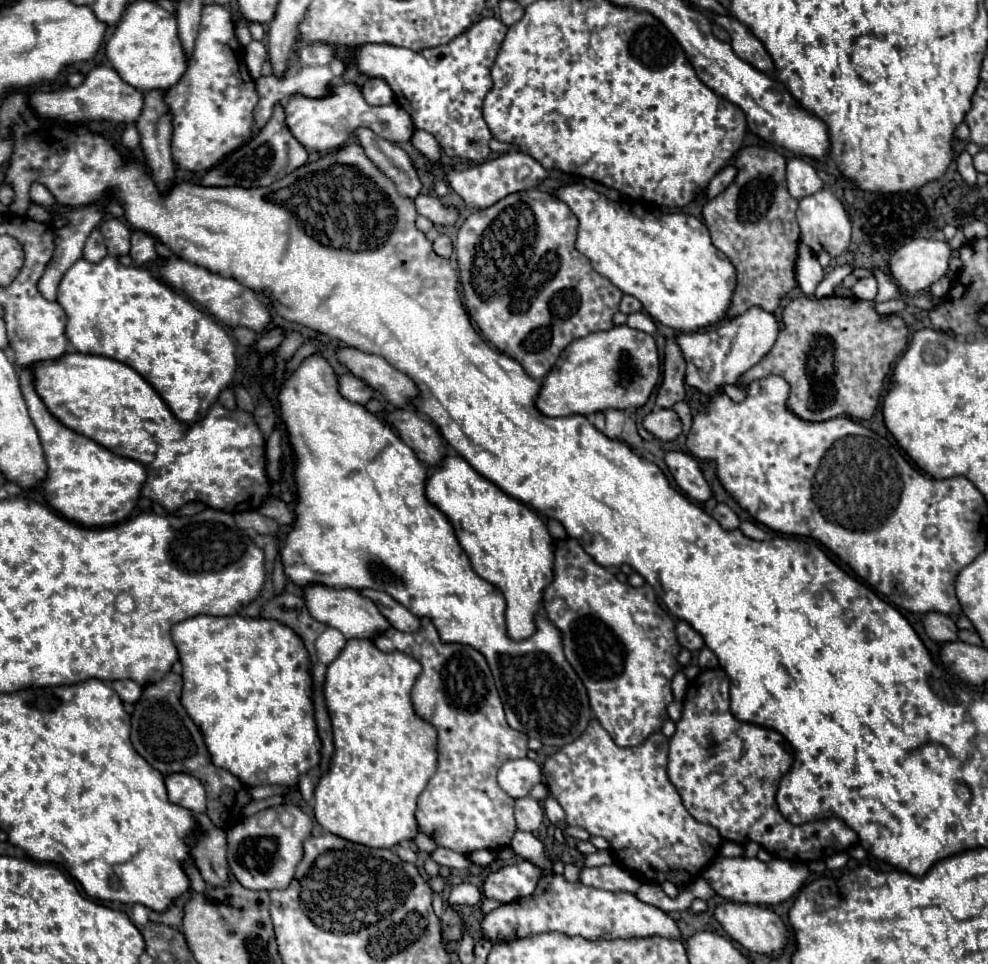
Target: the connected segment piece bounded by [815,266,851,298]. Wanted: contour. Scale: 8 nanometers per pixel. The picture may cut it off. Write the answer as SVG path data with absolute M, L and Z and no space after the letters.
M835 266L815 288L815 296L817 298L825 298L825 296L831 296L835 286L851 272L851 266Z

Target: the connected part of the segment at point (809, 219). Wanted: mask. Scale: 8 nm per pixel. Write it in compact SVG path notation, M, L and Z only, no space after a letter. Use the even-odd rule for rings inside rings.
M823 188L811 196L801 198L799 208L797 208L797 222L801 226L801 242L807 244L809 248L813 248L817 252L827 250L833 258L849 250L851 222L849 222L849 216L847 216L843 204L831 190Z

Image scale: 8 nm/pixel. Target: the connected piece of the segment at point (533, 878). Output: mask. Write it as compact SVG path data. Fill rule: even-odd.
M521 860L521 864L509 864L491 872L483 882L483 894L489 900L513 902L531 896L539 878L541 870L527 860Z

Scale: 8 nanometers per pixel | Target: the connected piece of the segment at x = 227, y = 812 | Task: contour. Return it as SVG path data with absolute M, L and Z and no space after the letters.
M169 672L163 680L147 684L143 688L143 694L135 704L135 712L131 714L131 742L135 750L163 776L169 776L173 772L185 772L199 778L203 786L207 786L207 814L213 826L227 830L241 820L243 808L251 802L251 788L245 786L231 772L217 768L211 762L211 754L203 742L201 730L181 706L181 690L183 678L175 672Z

